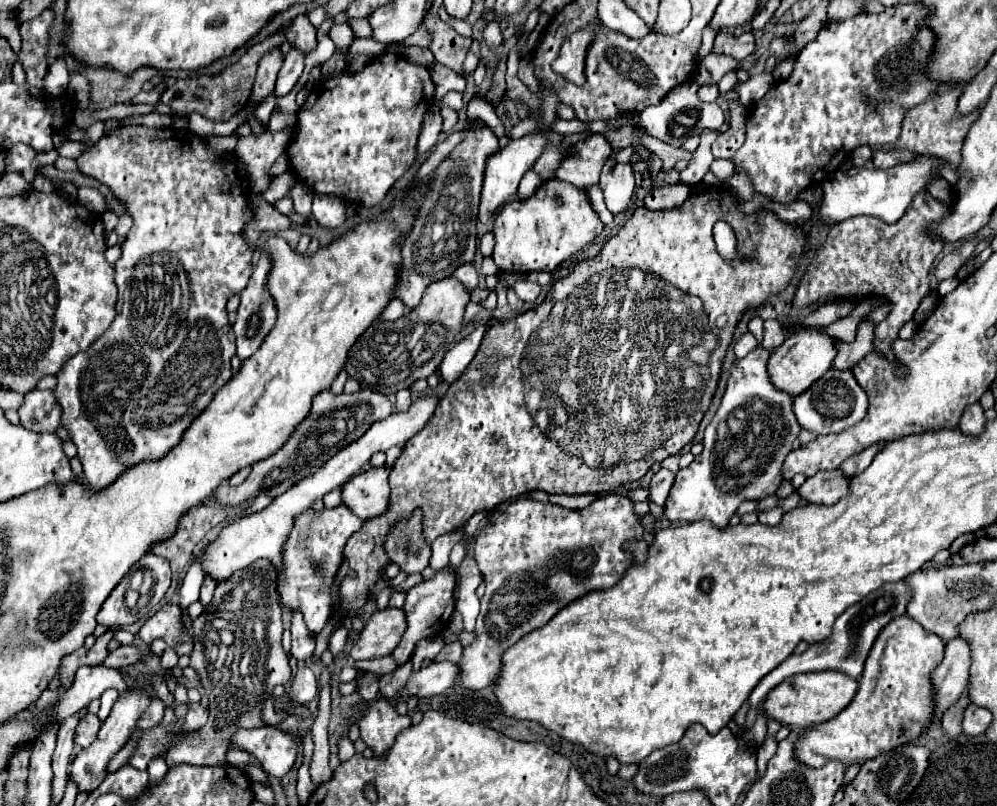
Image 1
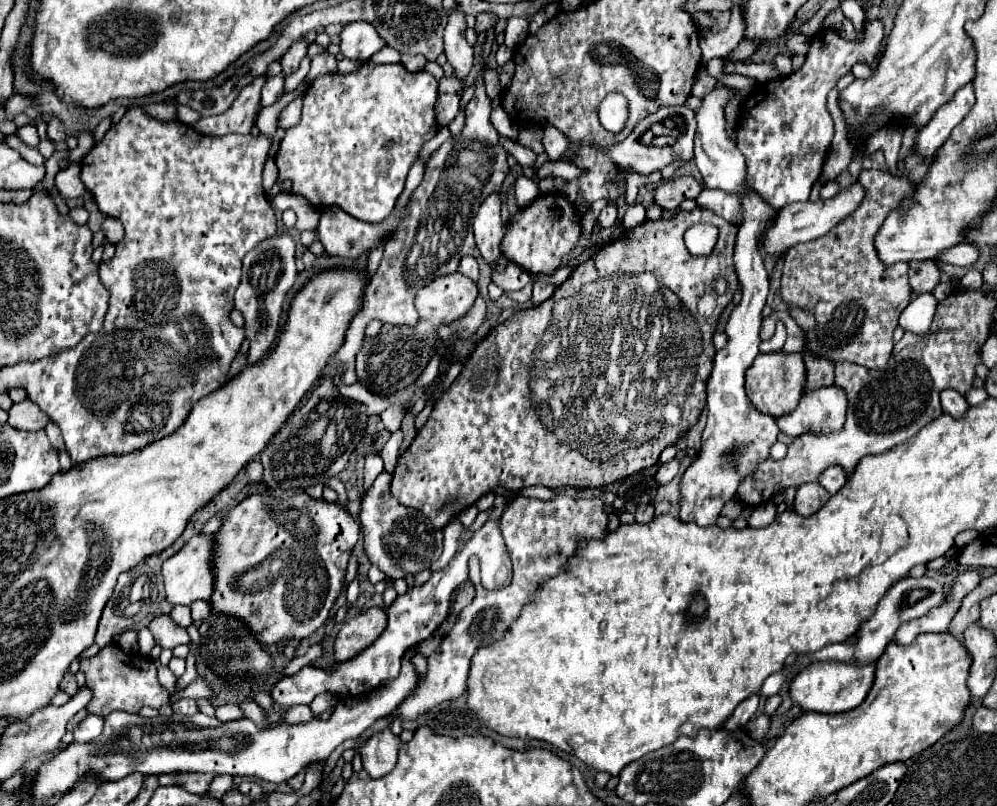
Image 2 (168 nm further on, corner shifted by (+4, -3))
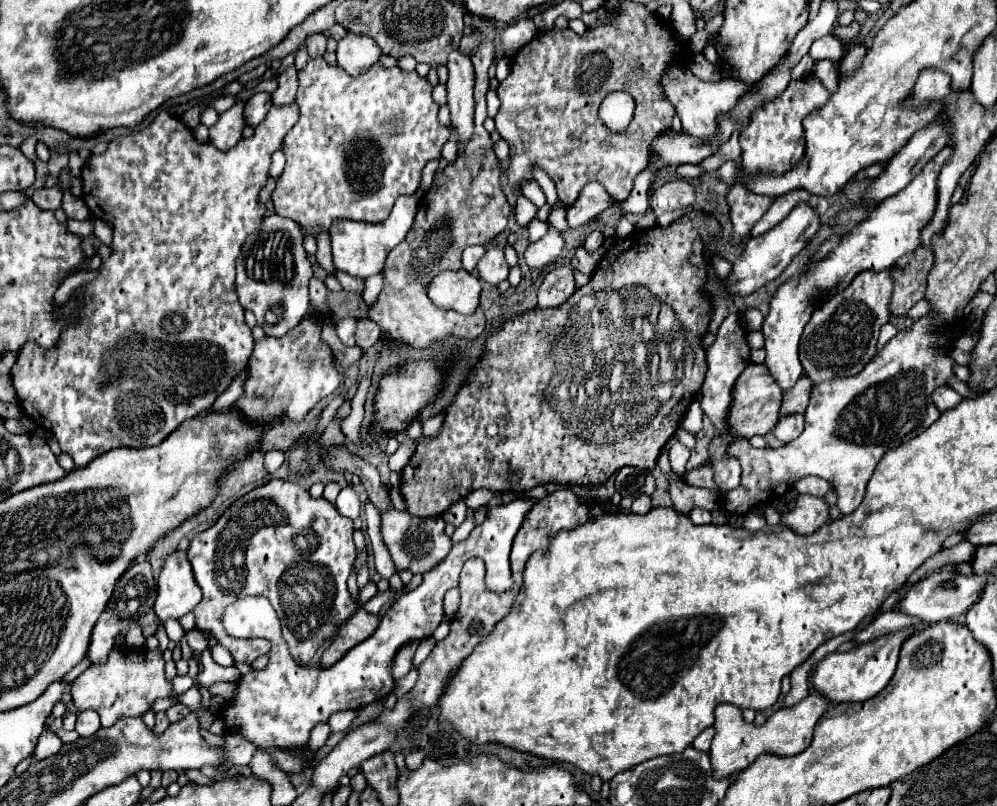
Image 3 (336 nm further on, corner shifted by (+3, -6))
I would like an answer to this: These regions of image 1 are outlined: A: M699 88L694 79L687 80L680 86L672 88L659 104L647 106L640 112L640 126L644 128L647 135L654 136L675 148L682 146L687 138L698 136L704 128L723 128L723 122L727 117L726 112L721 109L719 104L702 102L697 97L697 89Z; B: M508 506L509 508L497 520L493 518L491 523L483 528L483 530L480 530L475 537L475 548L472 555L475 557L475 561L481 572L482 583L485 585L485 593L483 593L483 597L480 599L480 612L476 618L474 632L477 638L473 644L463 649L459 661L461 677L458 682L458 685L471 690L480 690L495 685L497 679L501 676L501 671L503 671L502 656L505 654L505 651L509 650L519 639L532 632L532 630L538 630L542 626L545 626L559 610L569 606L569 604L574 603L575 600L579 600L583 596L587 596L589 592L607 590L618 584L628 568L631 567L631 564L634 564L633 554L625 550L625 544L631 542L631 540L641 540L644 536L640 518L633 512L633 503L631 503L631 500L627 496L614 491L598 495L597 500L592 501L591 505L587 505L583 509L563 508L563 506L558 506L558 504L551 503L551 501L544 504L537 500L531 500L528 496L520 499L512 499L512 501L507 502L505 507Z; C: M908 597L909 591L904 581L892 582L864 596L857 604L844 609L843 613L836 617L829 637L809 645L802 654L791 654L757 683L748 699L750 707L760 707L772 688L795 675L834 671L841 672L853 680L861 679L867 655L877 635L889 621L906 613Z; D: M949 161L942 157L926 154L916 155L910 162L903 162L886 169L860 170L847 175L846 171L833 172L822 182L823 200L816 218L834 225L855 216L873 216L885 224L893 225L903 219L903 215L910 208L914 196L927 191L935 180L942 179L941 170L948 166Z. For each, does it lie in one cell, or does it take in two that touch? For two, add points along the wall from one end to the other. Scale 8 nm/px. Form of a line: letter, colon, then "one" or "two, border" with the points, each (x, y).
A: one
B: one
C: one
D: one

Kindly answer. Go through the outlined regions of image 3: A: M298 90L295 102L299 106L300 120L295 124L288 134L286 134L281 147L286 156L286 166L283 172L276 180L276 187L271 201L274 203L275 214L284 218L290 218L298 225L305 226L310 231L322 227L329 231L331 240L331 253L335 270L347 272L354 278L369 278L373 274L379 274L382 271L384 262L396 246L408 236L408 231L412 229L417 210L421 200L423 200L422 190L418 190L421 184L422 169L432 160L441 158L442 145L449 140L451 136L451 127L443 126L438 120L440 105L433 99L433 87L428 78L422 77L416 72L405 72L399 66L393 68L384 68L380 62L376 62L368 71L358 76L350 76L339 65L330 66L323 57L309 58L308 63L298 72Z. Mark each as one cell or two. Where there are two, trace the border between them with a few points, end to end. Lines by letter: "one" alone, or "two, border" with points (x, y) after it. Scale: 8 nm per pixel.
A: two, border (417, 191), (402, 194), (383, 222), (337, 218), (329, 230)

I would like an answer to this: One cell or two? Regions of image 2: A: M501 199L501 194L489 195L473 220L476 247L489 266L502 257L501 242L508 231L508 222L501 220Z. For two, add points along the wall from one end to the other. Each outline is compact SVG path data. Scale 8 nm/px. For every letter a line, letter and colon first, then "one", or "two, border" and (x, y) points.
A: one

